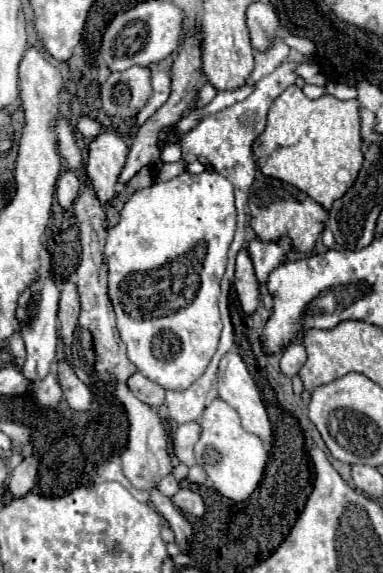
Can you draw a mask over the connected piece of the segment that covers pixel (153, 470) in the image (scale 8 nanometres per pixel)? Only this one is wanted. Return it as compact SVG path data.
M114 384L118 398L122 400L126 414L128 414L128 422L130 422L130 436L128 436L128 446L126 452L120 456L122 458L122 468L124 474L128 476L128 480L136 486L136 488L148 488L152 492L152 504L154 506L174 506L170 498L166 498L164 494L160 494L158 490L152 490L152 484L158 482L164 474L172 472L170 466L170 458L168 458L168 438L166 438L166 430L160 422L160 418L154 414L154 410L150 406L146 406L144 402L140 402L126 384Z

